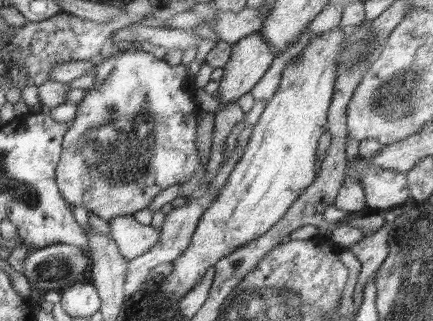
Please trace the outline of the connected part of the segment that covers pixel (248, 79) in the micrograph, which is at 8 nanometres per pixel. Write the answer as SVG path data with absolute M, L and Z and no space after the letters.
M261 31L237 41L231 49L229 62L222 68L223 76L217 90L221 108L229 102L238 102L243 94L253 91L270 70L276 55Z

